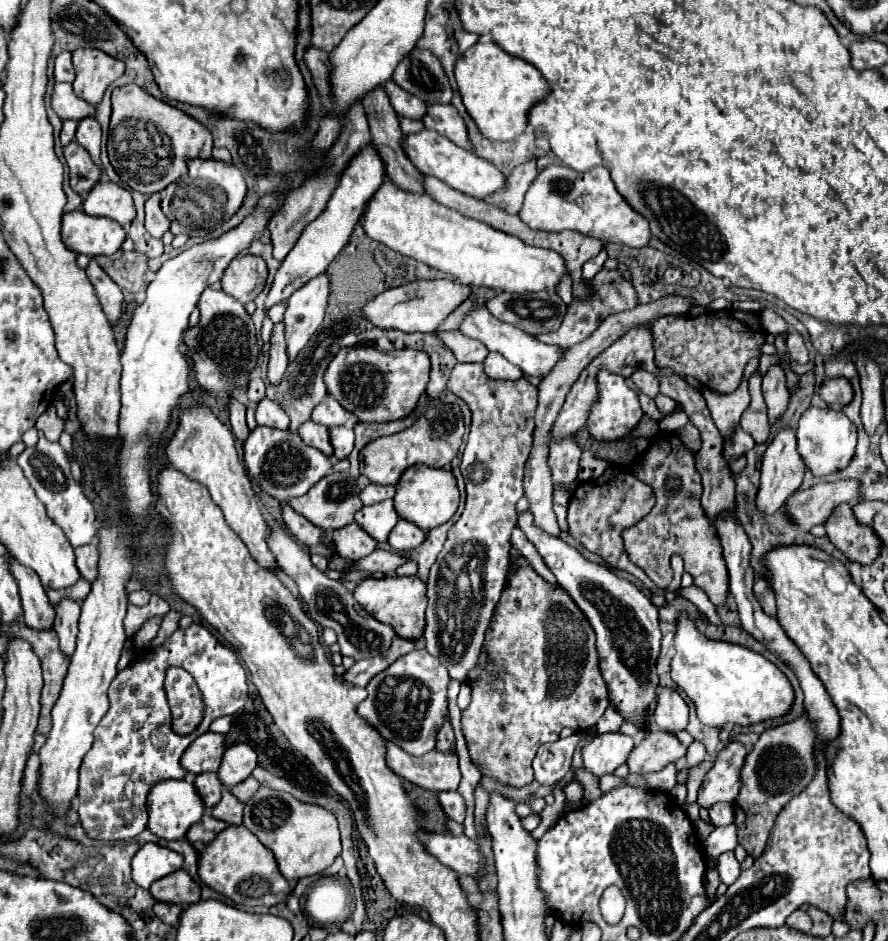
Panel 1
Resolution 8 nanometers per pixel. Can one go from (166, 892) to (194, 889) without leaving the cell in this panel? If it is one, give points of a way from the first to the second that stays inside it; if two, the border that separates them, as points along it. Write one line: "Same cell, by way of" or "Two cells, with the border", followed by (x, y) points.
Same cell, by way of (184, 898)

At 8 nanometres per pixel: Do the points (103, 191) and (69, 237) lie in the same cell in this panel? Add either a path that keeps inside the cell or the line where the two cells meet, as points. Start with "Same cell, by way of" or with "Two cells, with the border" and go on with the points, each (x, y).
Two cells, with the border (84, 211), (86, 214), (89, 214), (90, 216), (101, 216), (111, 218), (112, 220), (116, 220), (116, 222), (119, 222), (121, 225), (126, 227)

